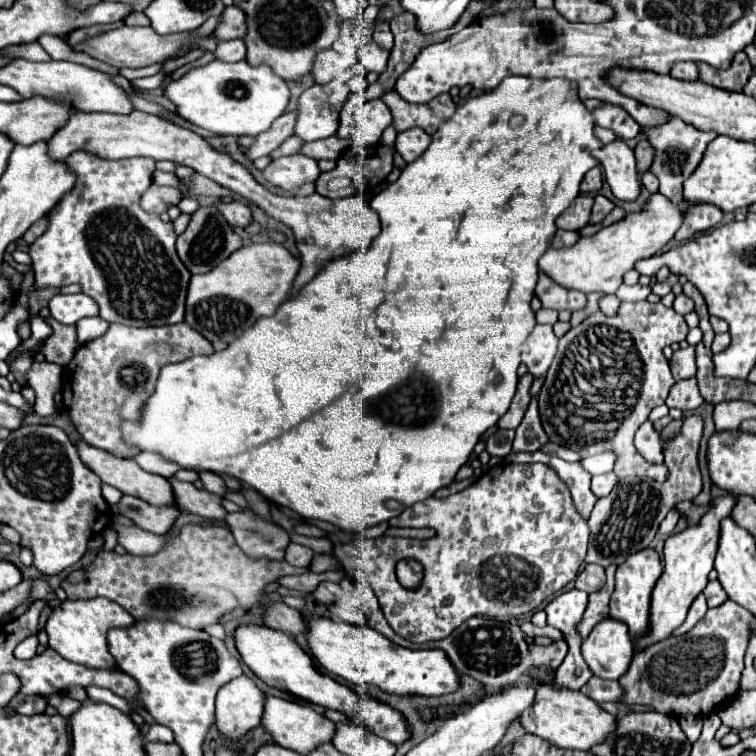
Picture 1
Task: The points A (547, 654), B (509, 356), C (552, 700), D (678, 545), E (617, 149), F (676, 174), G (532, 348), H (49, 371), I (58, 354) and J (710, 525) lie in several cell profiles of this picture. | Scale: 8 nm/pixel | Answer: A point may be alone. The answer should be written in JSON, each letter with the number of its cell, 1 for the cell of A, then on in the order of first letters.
{"A":1,"B":2,"C":3,"D":4,"E":5,"F":6,"G":7,"H":8,"I":9,"J":4}

